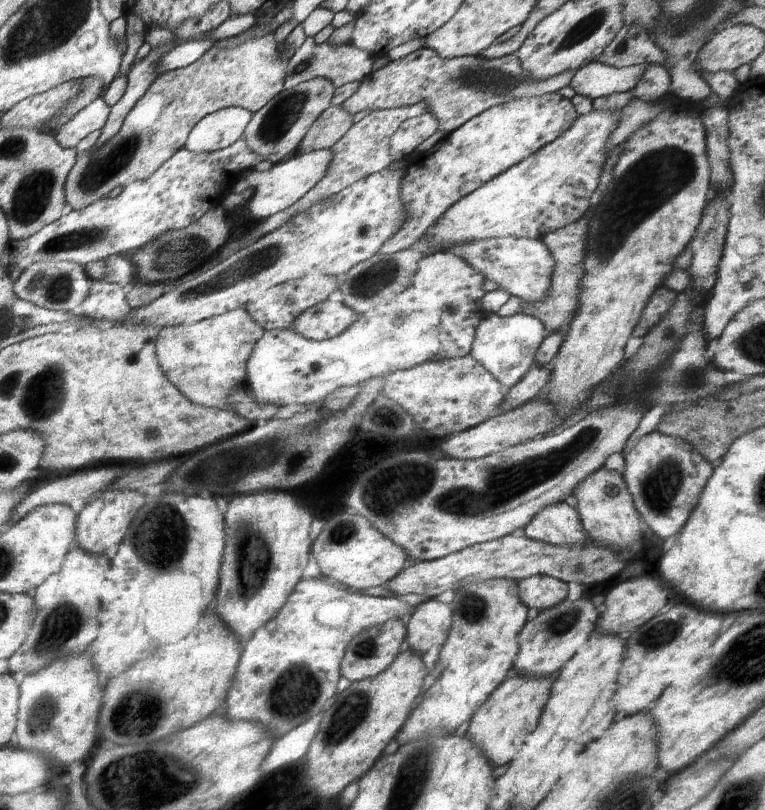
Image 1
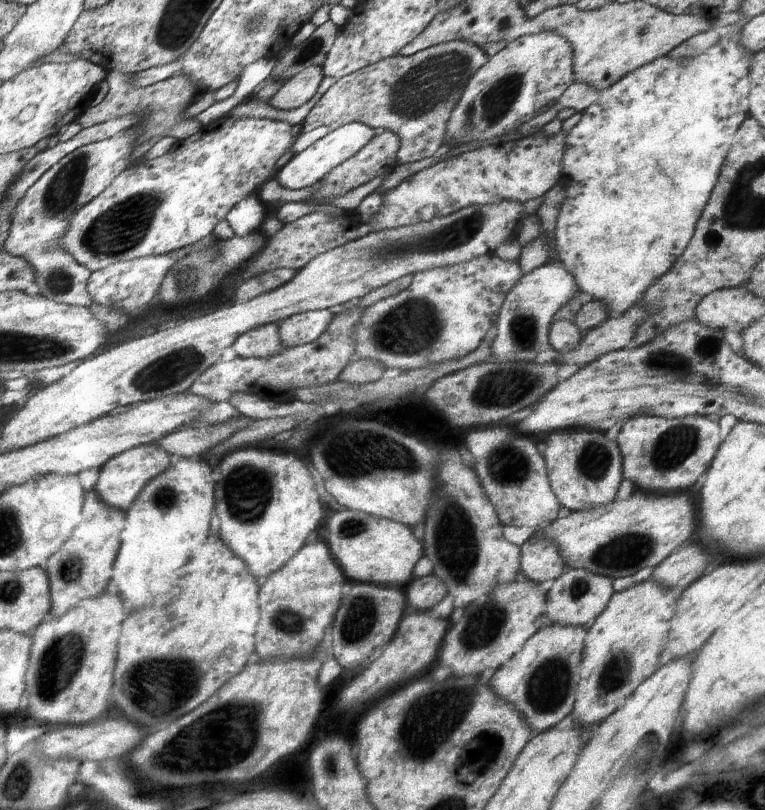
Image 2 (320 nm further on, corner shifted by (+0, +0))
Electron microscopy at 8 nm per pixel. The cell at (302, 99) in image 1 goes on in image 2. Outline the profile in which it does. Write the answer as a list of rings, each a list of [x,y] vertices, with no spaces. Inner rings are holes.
[[[317,66],[305,68],[293,77],[287,78],[267,103],[280,110],[297,109],[314,96],[322,77],[322,68]]]

